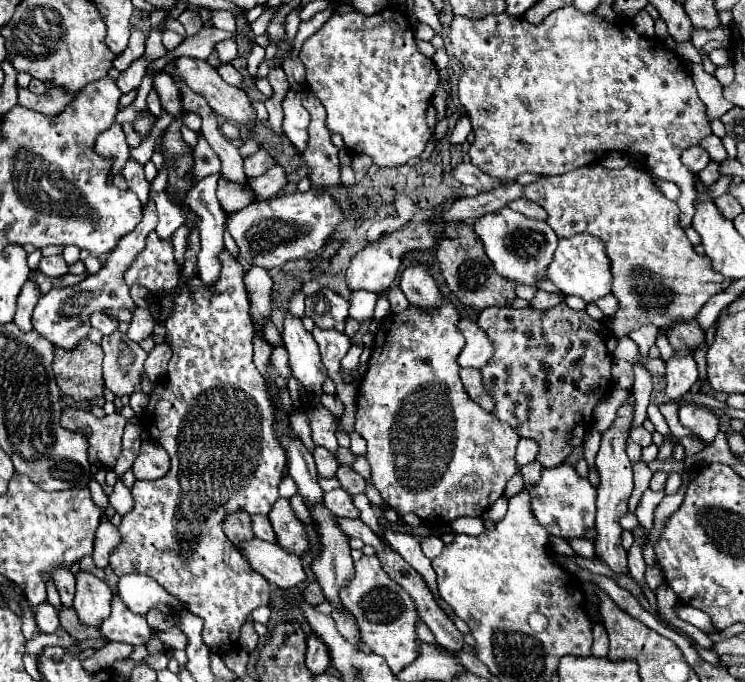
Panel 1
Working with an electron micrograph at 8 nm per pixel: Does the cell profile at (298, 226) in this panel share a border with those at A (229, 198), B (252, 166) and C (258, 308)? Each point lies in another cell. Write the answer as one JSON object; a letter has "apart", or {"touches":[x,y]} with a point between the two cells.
{"A":{"touches":[242,208]},"B":"apart","C":{"touches":[260,266]}}

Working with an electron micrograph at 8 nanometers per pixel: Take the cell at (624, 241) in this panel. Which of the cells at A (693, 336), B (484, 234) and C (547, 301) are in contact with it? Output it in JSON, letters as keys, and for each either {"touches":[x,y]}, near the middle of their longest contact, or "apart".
{"A":{"touches":[684,321]},"B":{"touches":[552,228]},"C":"apart"}

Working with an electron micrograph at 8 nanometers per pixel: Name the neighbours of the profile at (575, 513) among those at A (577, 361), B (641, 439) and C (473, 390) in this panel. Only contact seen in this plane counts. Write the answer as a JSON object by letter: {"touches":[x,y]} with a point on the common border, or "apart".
{"A":{"touches":[554,466]},"B":"apart","C":"apart"}

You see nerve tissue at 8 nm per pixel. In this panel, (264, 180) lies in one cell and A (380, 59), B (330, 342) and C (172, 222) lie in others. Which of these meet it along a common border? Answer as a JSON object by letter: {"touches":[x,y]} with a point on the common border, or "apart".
{"A":"apart","B":"apart","C":"apart"}

